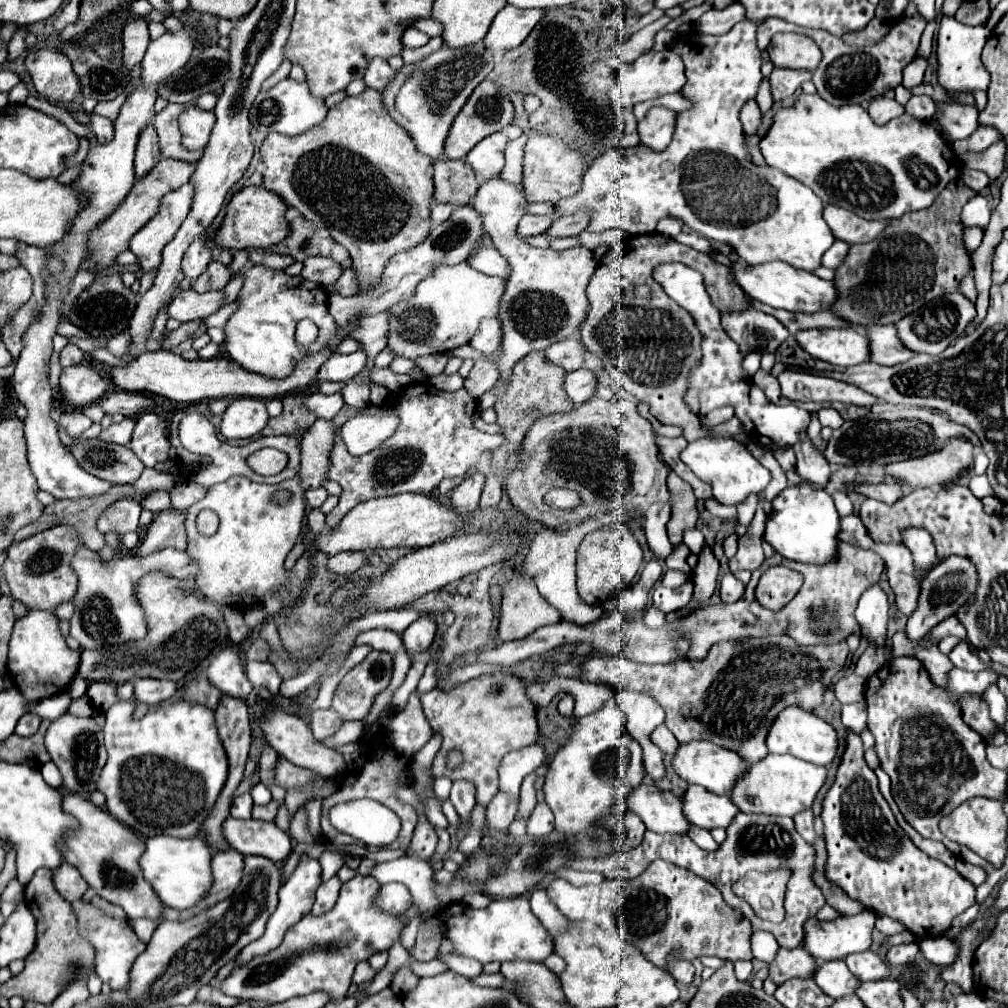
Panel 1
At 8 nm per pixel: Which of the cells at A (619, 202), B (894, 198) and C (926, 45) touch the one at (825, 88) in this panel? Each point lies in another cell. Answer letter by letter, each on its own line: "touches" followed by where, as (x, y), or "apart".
A: touches (756, 38)
B: touches (834, 104)
C: touches (920, 36)

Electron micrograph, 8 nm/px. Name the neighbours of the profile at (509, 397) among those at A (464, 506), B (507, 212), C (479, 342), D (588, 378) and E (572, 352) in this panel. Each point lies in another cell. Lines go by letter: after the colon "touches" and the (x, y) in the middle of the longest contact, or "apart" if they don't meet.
A: touches (482, 491)
B: touches (513, 367)
C: apart
D: touches (566, 394)
E: touches (548, 360)

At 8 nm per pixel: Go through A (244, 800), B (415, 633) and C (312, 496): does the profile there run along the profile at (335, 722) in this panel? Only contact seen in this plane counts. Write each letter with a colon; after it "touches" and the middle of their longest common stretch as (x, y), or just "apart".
A: apart
B: apart
C: apart

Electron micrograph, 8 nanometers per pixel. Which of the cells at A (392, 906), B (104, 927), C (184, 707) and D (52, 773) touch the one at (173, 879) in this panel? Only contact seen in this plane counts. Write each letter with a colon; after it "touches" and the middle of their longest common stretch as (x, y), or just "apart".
A: apart
B: apart
C: touches (171, 835)
D: apart

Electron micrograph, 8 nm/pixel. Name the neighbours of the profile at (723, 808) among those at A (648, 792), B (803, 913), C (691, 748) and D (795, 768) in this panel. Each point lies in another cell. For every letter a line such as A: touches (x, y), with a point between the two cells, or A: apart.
A: touches (684, 812)
B: touches (732, 820)
C: touches (709, 790)
D: touches (734, 803)

